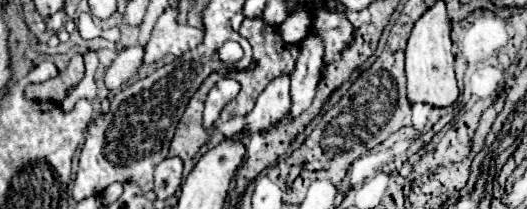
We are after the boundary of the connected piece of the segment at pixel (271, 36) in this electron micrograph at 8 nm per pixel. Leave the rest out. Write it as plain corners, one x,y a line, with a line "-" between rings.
245,18
245,22
241,24
241,30
239,34
253,46
253,62
255,62
255,68
249,68
249,70
243,70
243,72
235,72
235,80
241,84
241,90
237,94
237,98
233,98
221,112
221,122
233,118
233,116
245,116
249,114
249,110
253,110
255,106
255,100
257,96
265,90
265,86
281,76
281,74
291,74
293,72
293,66
297,62
297,54
299,54
299,46
293,46
293,44
287,44
283,42
281,34
277,28
265,24
261,18

